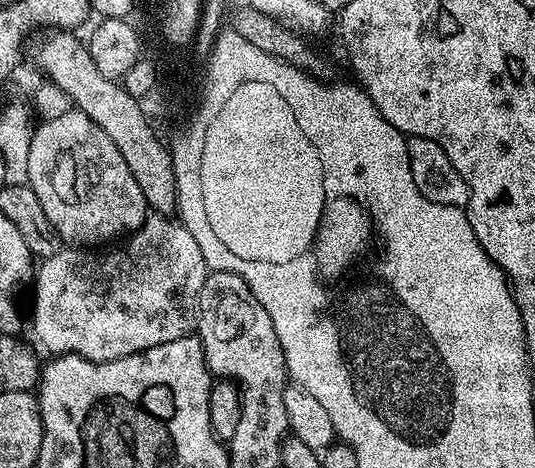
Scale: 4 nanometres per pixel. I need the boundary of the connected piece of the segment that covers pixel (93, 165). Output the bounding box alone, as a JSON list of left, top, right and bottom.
[28,110,148,246]

